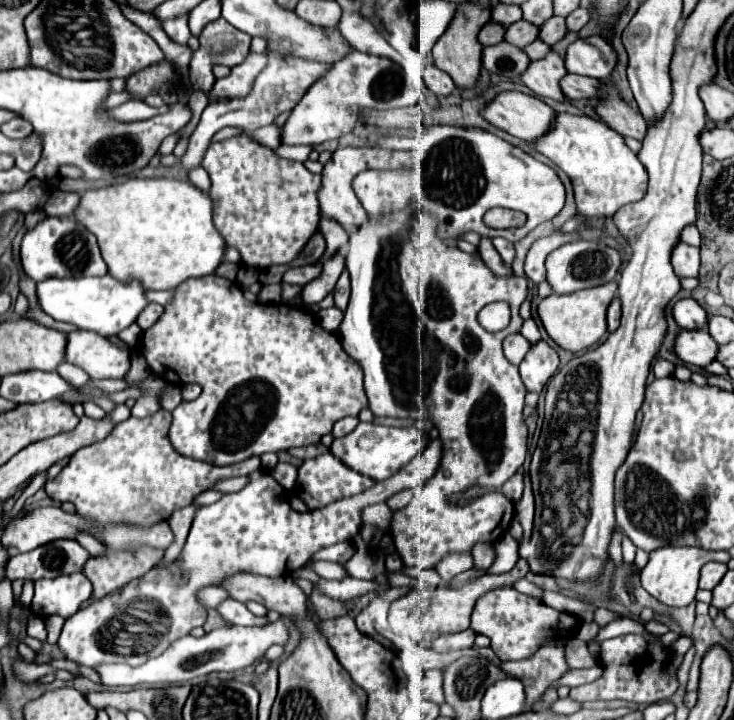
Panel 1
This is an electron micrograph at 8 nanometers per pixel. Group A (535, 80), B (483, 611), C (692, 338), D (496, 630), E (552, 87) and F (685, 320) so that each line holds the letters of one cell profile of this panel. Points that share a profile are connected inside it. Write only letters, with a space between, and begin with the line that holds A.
A E
B D
C
F

